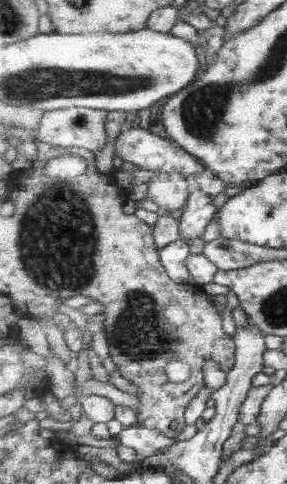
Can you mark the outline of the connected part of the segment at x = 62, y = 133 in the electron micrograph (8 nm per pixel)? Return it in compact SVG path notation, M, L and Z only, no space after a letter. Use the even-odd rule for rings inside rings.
M64 108L46 112L41 122L40 143L60 146L71 152L85 148L98 153L110 145L106 130L109 110Z

